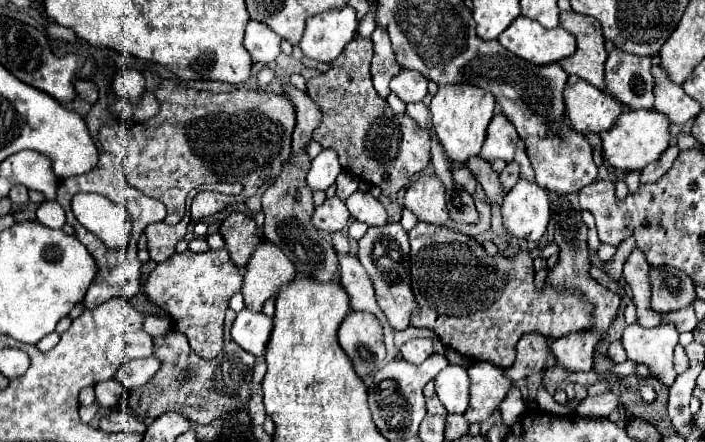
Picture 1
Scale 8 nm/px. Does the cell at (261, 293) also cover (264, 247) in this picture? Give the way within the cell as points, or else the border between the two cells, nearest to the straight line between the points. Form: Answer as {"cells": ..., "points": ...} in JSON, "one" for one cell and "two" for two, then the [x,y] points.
{"cells":"one","points":[[256,270]]}

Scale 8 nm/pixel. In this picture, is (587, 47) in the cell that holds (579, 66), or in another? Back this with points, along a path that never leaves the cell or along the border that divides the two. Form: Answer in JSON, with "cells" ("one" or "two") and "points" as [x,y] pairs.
{"cells":"one","points":[[590,59]]}

